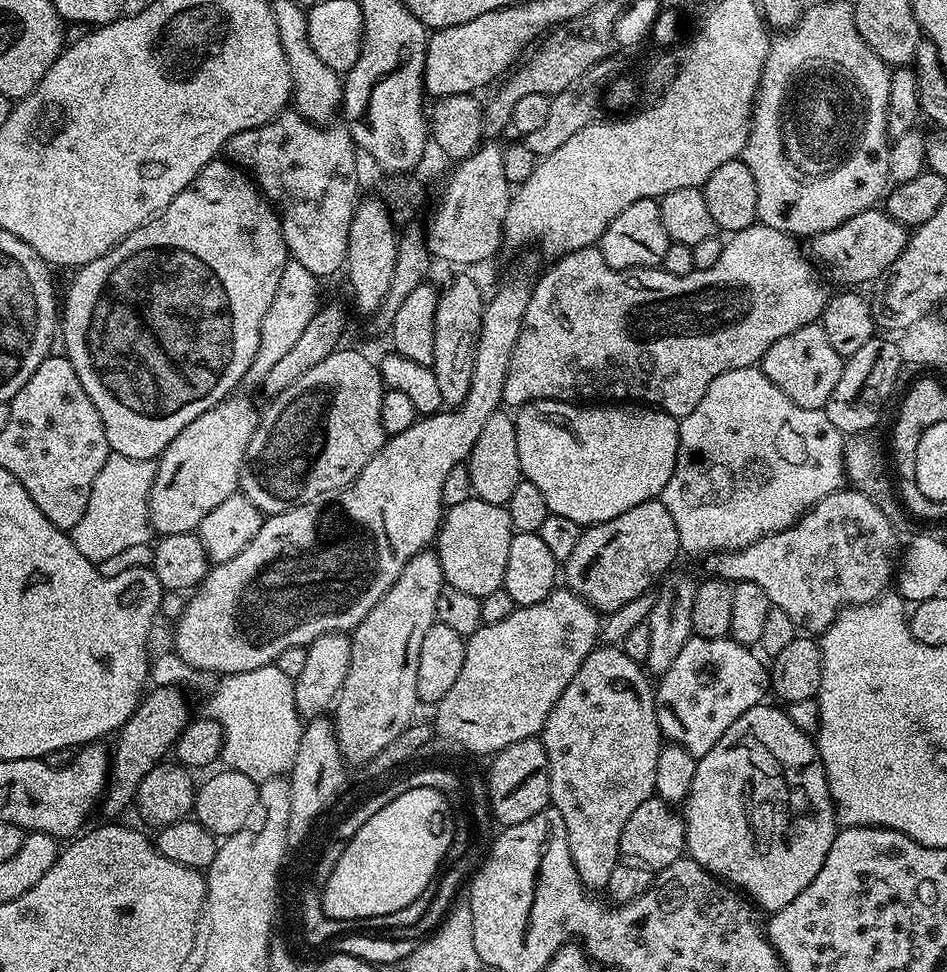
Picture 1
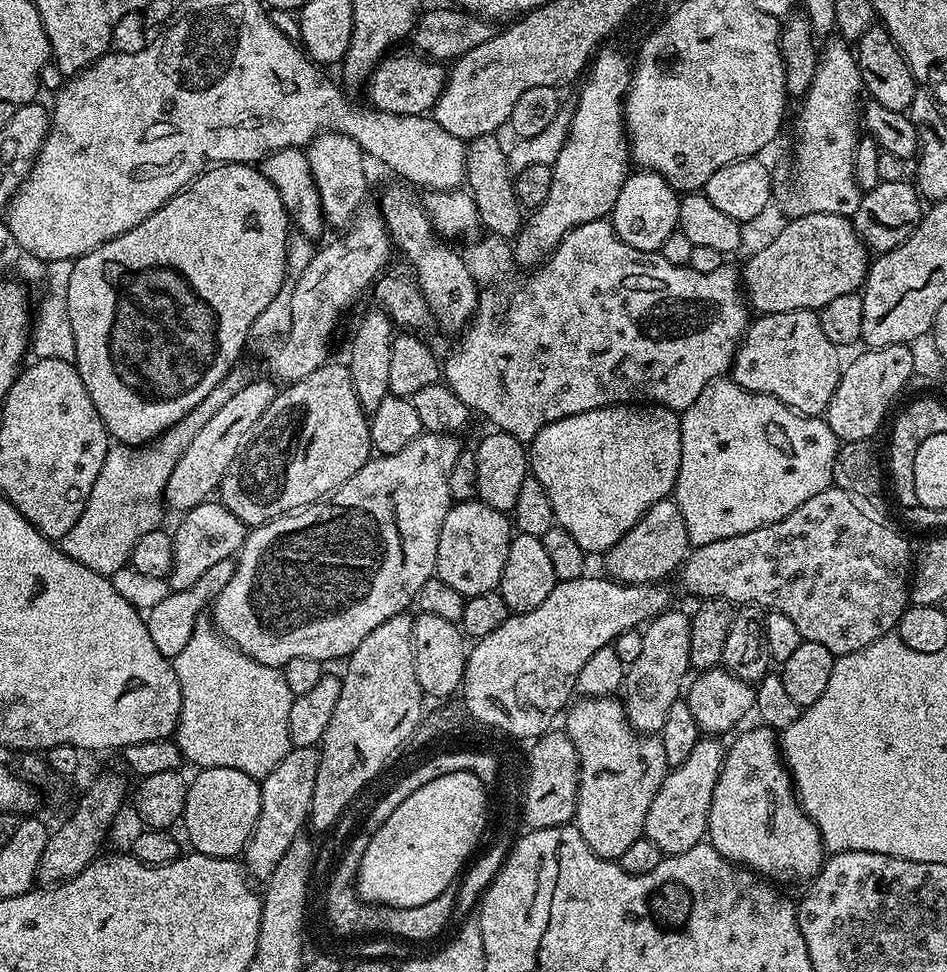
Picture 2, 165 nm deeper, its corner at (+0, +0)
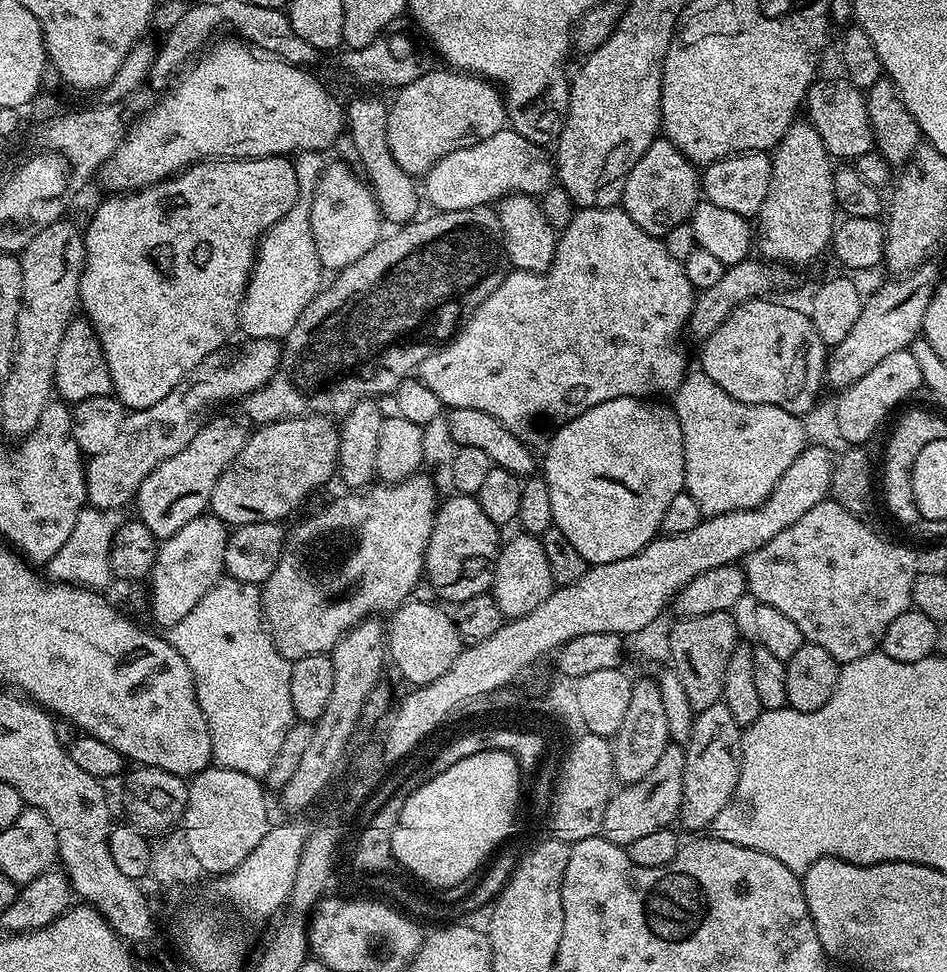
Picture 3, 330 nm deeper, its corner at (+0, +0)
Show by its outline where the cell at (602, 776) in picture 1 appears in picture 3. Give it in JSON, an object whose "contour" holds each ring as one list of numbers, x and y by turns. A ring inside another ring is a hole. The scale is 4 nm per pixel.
{"contour":[[669,743,668,748,662,754,662,758,658,758,658,763,654,765,654,770,650,770,650,774,646,774,646,778,642,778,633,784,617,787,613,791,610,802,606,806,602,829,603,836,610,842,626,846,630,842,635,842,638,838,643,838,646,834,651,834,654,830,662,830,663,828,675,825,680,814,680,807,682,806,683,773,684,749,681,745]]}

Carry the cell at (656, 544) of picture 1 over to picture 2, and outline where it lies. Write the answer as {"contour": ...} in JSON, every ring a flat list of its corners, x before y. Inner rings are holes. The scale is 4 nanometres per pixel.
{"contour":[[669,498,654,502,654,506,650,506,647,514,613,548,608,549,603,560,605,559,604,564,608,567,607,575,611,579,620,581,621,584,655,584,667,581,667,576,671,572,673,575,684,563,684,558,689,551,686,521,682,518,682,510,678,510,675,499]]}

